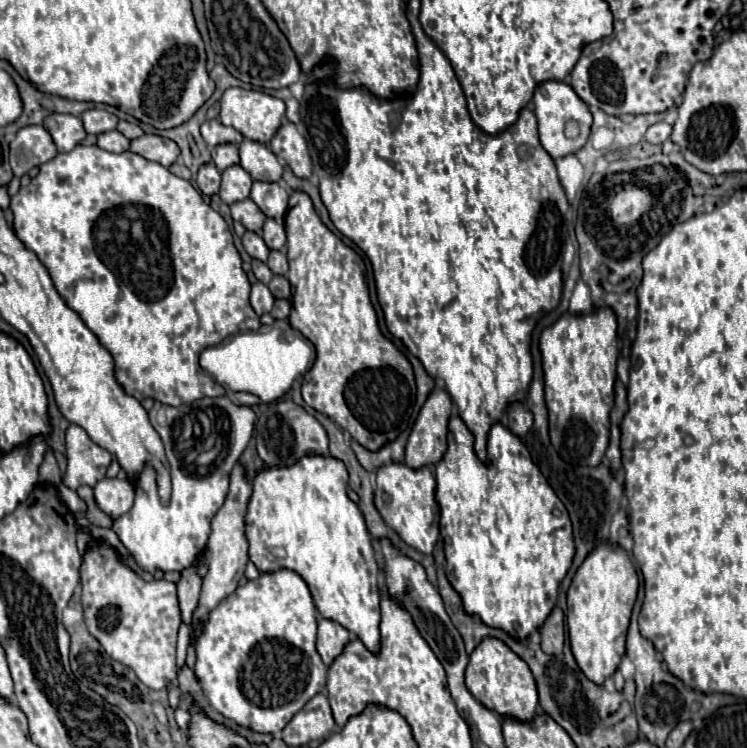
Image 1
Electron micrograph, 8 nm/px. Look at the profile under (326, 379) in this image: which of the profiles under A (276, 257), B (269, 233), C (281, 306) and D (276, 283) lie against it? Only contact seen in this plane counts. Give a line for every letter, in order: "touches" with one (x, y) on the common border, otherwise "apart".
A: touches (287, 263)
B: touches (286, 236)
C: touches (290, 309)
D: touches (290, 286)

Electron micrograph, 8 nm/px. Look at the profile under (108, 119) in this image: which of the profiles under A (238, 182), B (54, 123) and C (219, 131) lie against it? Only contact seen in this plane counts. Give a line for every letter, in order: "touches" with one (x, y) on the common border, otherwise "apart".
A: apart
B: touches (83, 126)
C: apart

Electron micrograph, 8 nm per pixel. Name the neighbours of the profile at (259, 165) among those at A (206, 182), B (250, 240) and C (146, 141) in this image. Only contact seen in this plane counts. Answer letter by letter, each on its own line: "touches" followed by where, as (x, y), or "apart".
A: apart
B: apart
C: apart

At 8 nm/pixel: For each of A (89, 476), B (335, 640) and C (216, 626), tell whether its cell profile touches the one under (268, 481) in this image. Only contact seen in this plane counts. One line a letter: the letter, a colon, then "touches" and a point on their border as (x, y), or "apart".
A: apart
B: touches (337, 622)
C: touches (302, 580)

